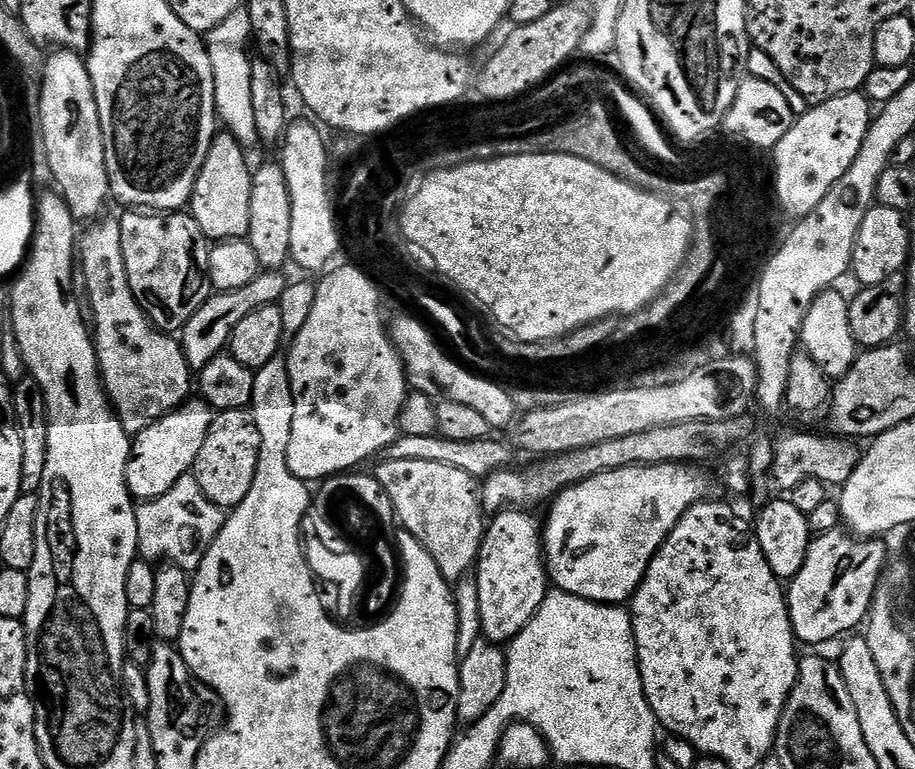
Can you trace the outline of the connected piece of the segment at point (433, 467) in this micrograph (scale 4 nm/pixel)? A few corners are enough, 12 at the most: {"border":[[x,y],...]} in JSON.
{"border":[[442,462],[374,469],[445,580],[476,567],[477,481]]}

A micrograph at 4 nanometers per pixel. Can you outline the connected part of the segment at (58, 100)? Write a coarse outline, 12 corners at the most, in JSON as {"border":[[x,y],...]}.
{"border":[[85,57],[43,61],[52,184],[77,221],[110,200]]}

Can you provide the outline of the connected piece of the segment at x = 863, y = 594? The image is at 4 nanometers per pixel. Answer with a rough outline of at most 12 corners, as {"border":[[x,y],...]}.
{"border":[[819,533],[787,585],[792,633],[824,644],[865,623],[880,538]]}

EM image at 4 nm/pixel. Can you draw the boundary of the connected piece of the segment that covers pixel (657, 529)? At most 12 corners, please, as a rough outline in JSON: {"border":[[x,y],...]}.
{"border":[[684,462],[610,470],[542,520],[559,591],[631,601],[708,492]]}

